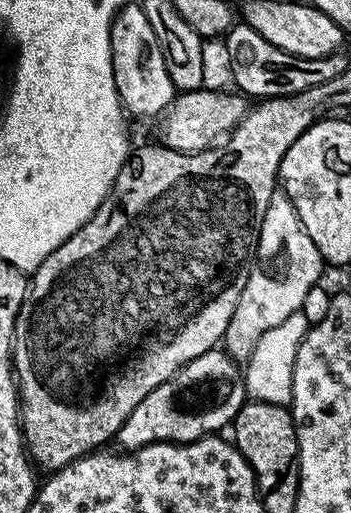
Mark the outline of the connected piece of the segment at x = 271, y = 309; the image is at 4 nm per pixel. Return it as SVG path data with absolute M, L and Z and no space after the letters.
M283 191L273 193L270 203L266 203L266 215L262 215L256 259L252 262L246 287L242 287L242 295L238 295L234 315L230 315L230 323L224 332L224 352L237 363L247 362L254 347L258 347L258 339L262 339L270 327L278 327L278 323L290 319L290 315L300 310L310 287L321 284L320 276L324 269L324 256L318 247L314 247L314 239L306 235L288 194Z

